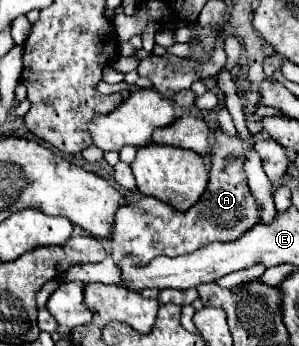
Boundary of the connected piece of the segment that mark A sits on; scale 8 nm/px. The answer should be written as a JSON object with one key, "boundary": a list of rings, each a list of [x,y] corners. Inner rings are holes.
{"boundary":[[[216,128],[214,130],[214,144],[210,148],[210,182],[206,192],[200,196],[200,200],[186,212],[180,212],[176,208],[172,208],[170,204],[164,204],[156,198],[150,196],[140,196],[132,202],[128,202],[126,206],[122,206],[116,212],[116,220],[114,220],[114,232],[110,236],[110,254],[116,266],[120,266],[120,260],[124,256],[132,256],[132,260],[136,260],[136,264],[148,264],[148,260],[156,258],[156,256],[182,256],[182,252],[194,252],[198,248],[202,248],[204,244],[216,242],[216,240],[238,240],[240,236],[244,236],[244,232],[248,232],[248,228],[256,226],[256,222],[260,220],[260,204],[254,200],[254,196],[250,194],[248,188],[248,178],[244,174],[244,162],[246,162],[246,152],[254,146],[254,138],[250,140],[242,140],[238,134],[236,136],[226,136],[224,130]]]}

